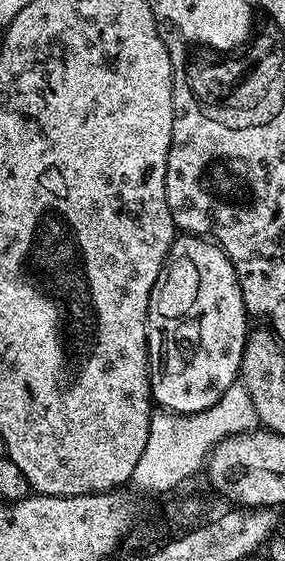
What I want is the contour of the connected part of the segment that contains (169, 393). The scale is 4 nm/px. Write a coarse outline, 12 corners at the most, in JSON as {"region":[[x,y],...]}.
{"region":[[174,237],[149,301],[152,401],[204,414],[251,330],[232,260]]}

